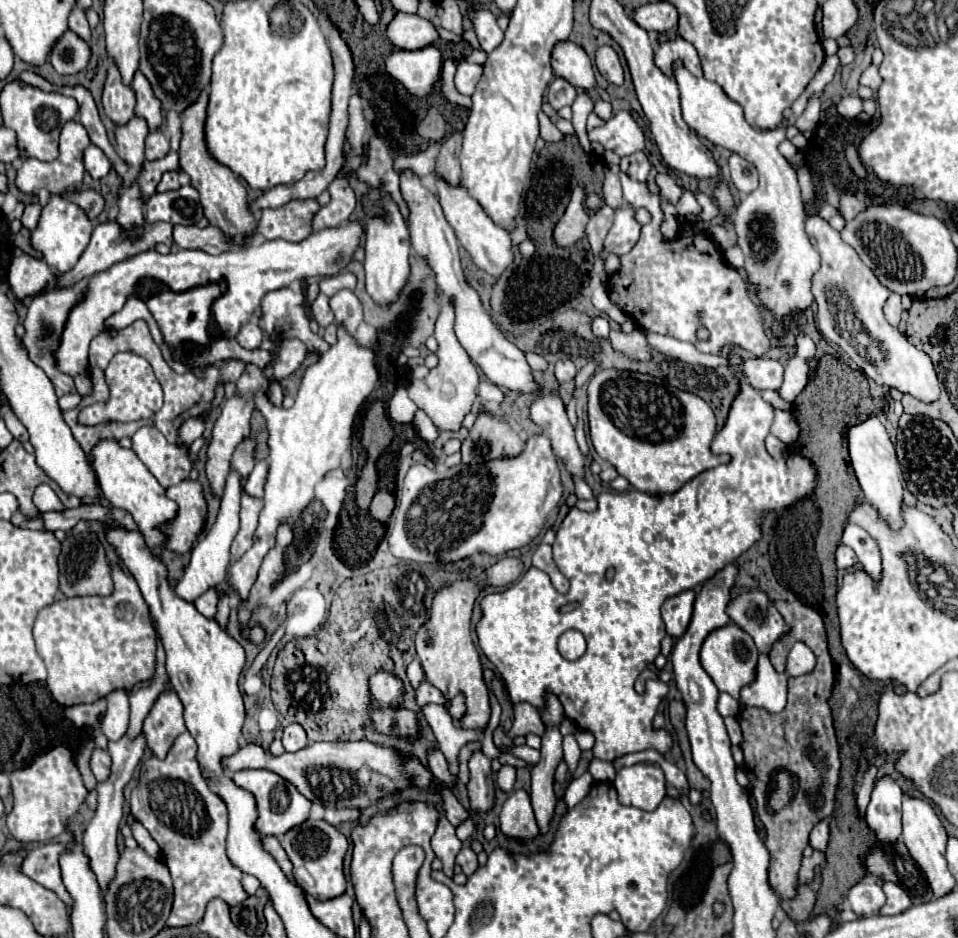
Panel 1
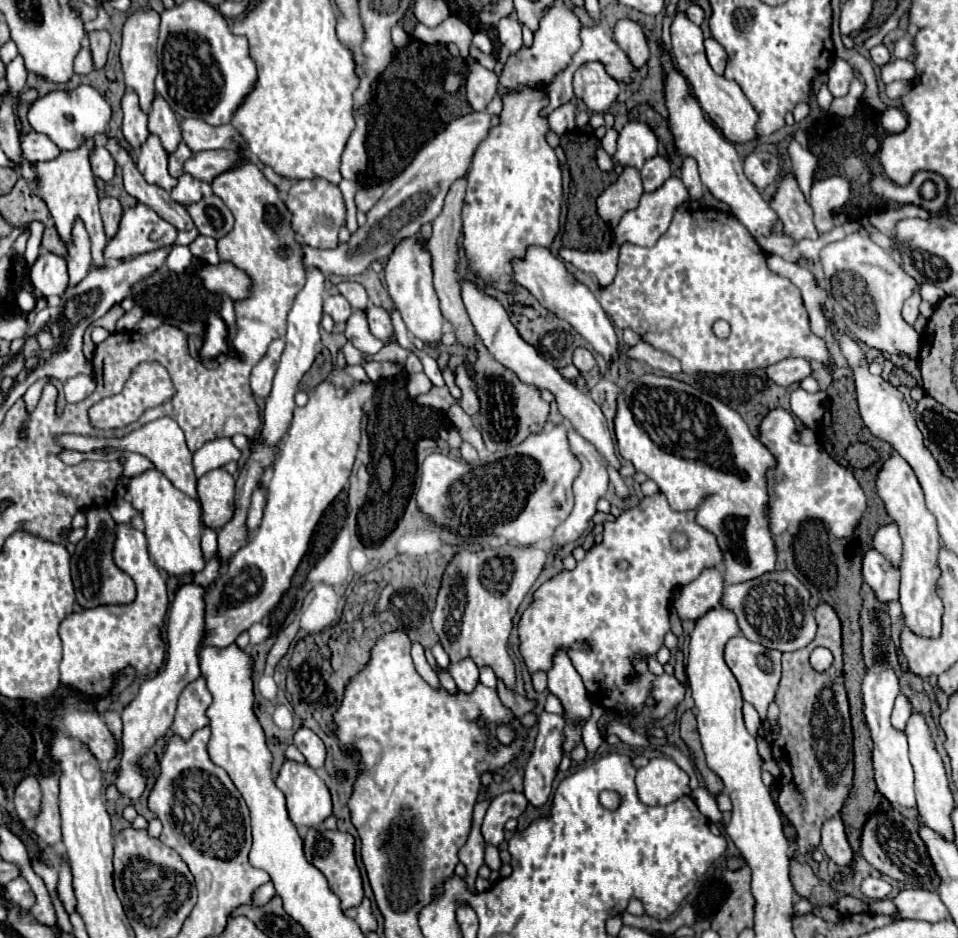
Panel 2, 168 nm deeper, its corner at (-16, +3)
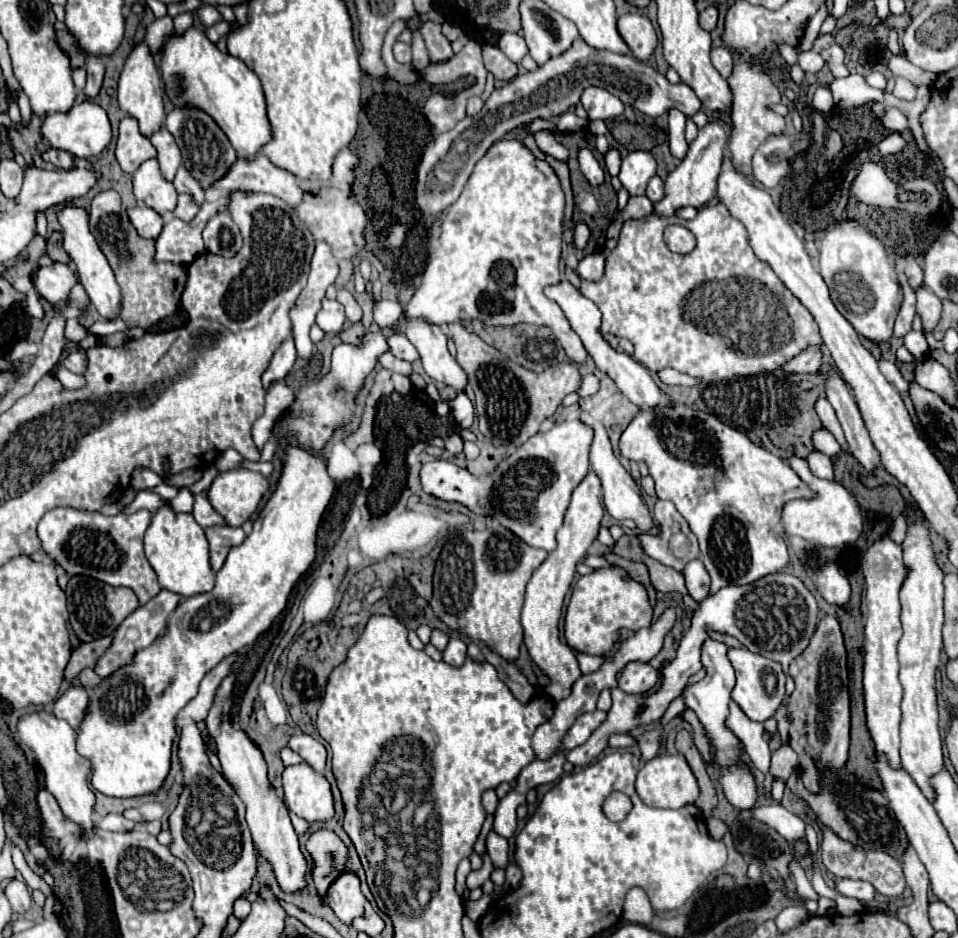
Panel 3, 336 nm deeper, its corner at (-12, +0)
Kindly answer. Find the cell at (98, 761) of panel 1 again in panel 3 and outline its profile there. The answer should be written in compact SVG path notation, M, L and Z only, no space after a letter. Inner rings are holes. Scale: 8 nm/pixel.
M70 686L66 694L54 702L54 716L66 720L72 728L80 726L84 710L88 710L88 692L82 686Z

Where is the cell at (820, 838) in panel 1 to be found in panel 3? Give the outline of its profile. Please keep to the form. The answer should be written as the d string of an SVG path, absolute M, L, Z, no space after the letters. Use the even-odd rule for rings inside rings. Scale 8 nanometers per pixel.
M806 806L806 818L822 832L822 862L826 866L828 872L832 872L834 876L838 878L850 878L850 880L866 880L870 882L880 894L886 894L886 896L900 896L906 888L906 882L904 882L904 874L902 874L902 866L892 858L888 856L886 852L880 852L880 850L874 850L874 852L868 852L860 846L852 846L850 842L844 842L842 838L838 838L832 830L828 830L820 820L818 816L814 814L814 810L810 806Z

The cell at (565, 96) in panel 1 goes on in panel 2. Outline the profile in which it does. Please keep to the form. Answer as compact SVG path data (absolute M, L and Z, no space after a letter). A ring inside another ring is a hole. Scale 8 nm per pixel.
M566 103L564 107L552 111L552 115L548 115L548 129L554 131L558 137L562 137L564 133L576 129L576 123L574 123L574 109L576 109L576 103Z

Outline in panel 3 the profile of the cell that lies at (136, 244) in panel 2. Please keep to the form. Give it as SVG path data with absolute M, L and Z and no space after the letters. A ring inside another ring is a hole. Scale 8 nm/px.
M144 204L130 208L128 218L130 218L132 226L136 228L136 232L146 240L156 240L160 236L162 226L164 226L162 216L156 214L156 210L152 210L152 208L144 206Z

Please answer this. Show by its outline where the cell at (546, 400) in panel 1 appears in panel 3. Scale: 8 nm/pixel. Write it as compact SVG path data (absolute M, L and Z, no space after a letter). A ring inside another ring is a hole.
M592 470L586 474L586 478L576 486L572 492L572 500L564 518L562 528L556 534L558 546L554 552L548 554L548 558L540 564L540 568L532 574L526 590L526 602L522 608L522 628L524 628L524 644L528 648L528 654L536 662L536 666L550 678L550 690L546 692L554 702L568 698L572 692L574 682L582 676L578 668L578 660L568 644L560 642L558 636L558 620L562 616L562 602L570 588L574 568L586 554L588 546L598 534L600 520L604 514L604 504L600 502L600 478L592 474Z

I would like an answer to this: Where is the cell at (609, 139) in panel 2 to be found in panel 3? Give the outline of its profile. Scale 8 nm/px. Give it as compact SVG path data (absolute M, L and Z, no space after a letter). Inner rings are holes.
M608 148L608 152L604 154L604 160L606 160L606 168L608 168L608 172L610 172L612 176L616 176L618 170L620 170L620 162L622 162L620 152L618 152L616 148Z

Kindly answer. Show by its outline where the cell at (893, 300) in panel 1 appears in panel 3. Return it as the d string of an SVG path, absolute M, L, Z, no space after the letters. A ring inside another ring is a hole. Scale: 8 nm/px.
M898 270L898 280L900 280L900 286L904 290L904 302L902 302L902 308L898 312L898 318L896 318L896 326L894 326L894 336L904 336L906 332L910 332L912 328L912 320L916 316L916 294L914 290L910 288L908 284L908 278L904 276L902 270Z

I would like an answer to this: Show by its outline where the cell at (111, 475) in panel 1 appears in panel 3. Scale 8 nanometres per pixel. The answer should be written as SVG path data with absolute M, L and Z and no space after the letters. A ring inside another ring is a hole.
M168 502L160 506L154 512L152 522L146 530L144 552L162 588L178 592L184 598L212 590L214 572L208 562L208 540L204 536L202 526L192 518L192 514L174 512Z

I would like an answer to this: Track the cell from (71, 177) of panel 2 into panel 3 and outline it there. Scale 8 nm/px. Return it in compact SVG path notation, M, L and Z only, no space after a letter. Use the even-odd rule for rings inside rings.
M64 204L58 210L58 222L62 228L62 236L64 236L64 250L68 252L72 264L76 266L76 274L78 280L84 284L92 304L96 306L96 310L104 316L104 318L118 318L120 306L122 306L122 296L120 296L120 286L114 278L112 268L108 266L108 260L104 258L100 246L96 246L96 238L90 232L90 224L88 224L88 212L80 206L74 204Z

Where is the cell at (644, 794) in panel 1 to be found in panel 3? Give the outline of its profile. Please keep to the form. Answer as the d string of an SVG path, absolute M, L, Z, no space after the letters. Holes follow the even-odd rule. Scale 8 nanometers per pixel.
M662 754L646 762L636 778L636 792L646 806L652 808L682 808L686 804L694 804L698 798L698 784L696 778L686 762L684 756L670 756Z

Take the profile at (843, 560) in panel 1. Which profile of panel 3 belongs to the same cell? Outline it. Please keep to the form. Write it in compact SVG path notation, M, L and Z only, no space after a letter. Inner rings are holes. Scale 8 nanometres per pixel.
M890 538L874 542L864 558L862 572L866 580L866 624L864 624L864 706L866 706L866 726L874 740L876 752L888 758L890 766L900 766L900 702L902 686L898 680L898 656L896 646L902 638L900 628L900 600L898 592L906 578L906 566L902 562L900 544Z

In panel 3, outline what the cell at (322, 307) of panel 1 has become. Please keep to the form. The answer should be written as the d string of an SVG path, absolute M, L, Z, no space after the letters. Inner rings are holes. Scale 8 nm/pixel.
M324 298L322 300L322 310L316 314L316 324L324 332L340 332L344 322L346 322L344 306L340 306L340 302L336 302L336 300Z

